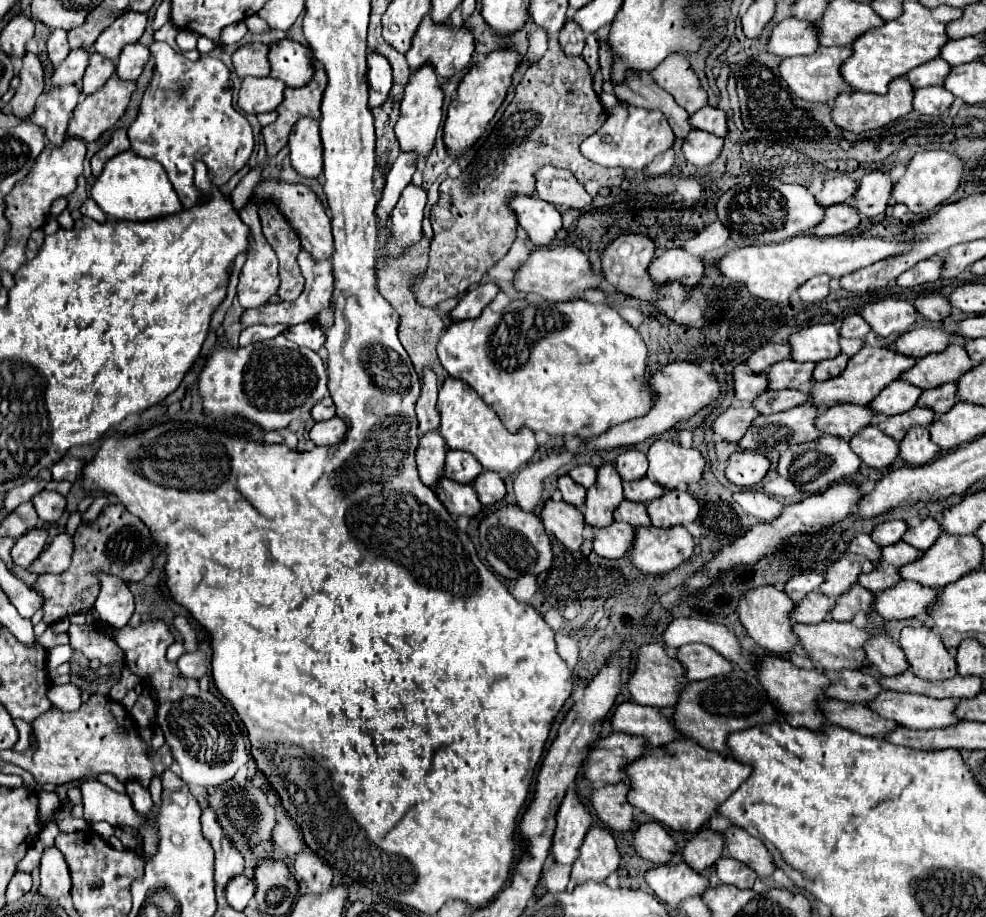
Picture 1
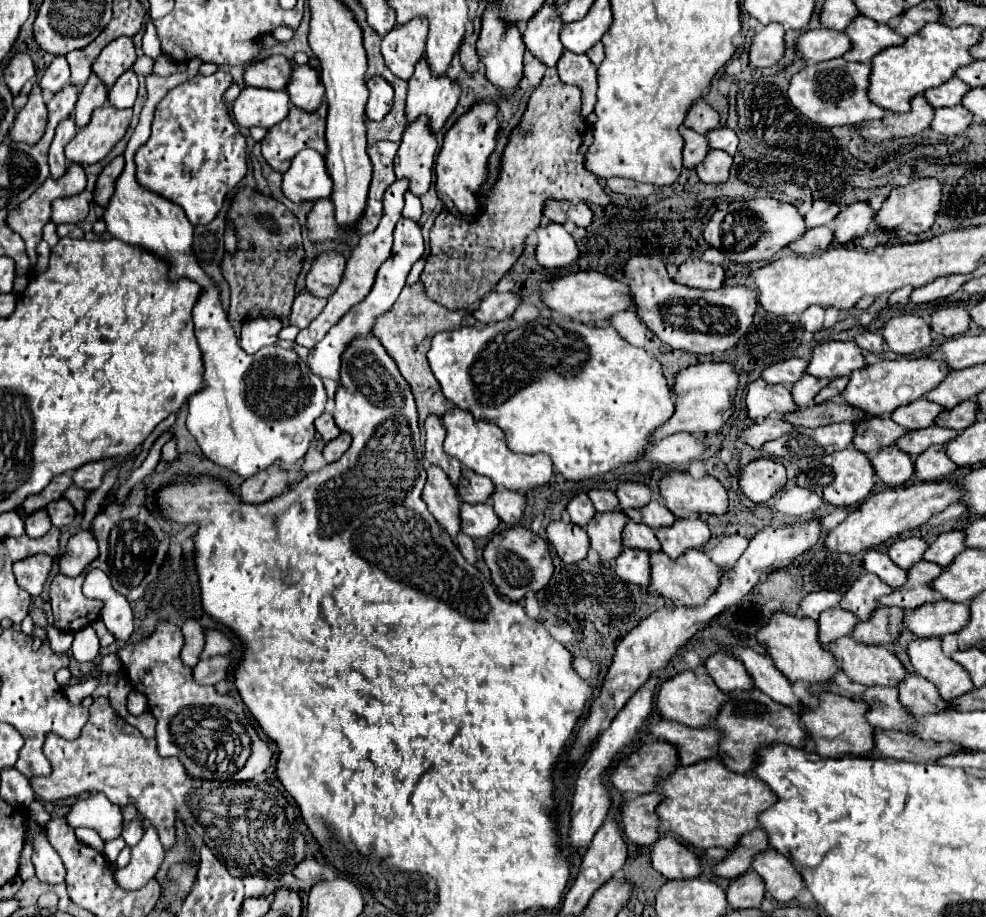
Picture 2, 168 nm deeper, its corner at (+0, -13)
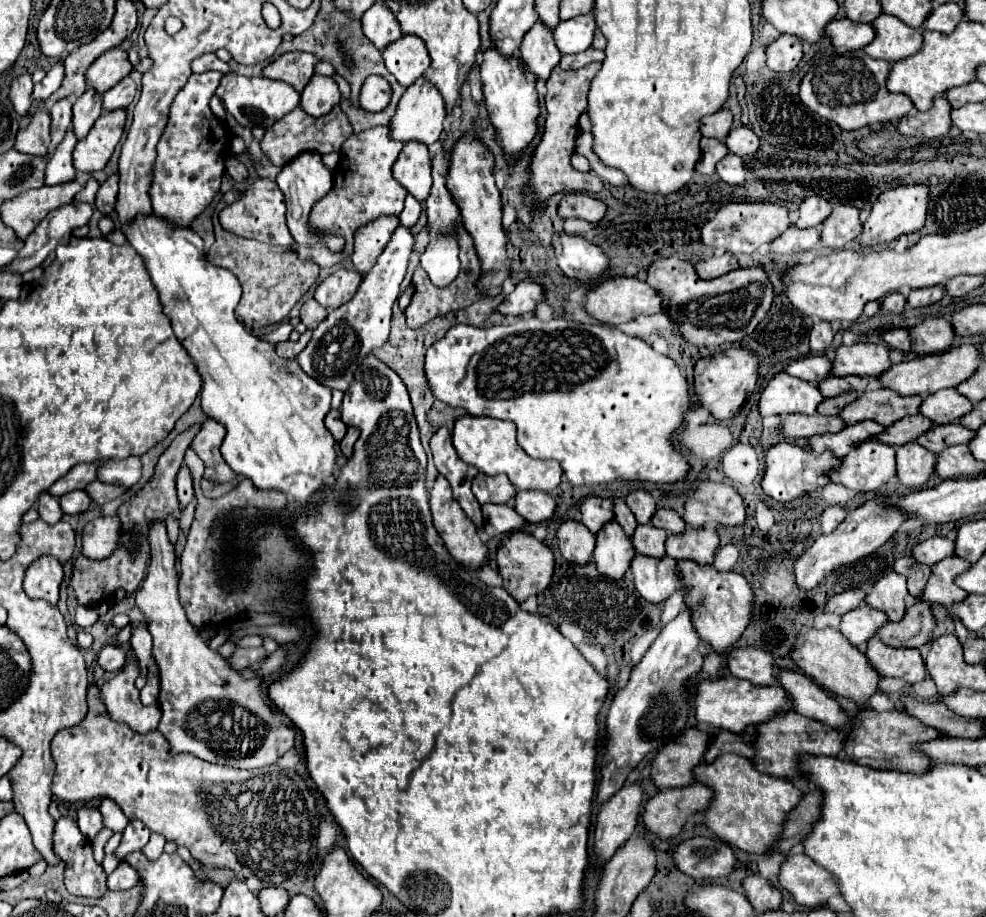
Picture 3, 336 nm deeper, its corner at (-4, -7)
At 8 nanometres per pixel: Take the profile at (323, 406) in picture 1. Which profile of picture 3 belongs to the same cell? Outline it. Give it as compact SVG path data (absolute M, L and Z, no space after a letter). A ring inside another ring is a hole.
M330 410L326 414L324 422L326 422L326 428L330 430L330 434L334 436L334 440L340 442L344 438L344 434L346 434L346 424L340 420L340 412L338 410Z

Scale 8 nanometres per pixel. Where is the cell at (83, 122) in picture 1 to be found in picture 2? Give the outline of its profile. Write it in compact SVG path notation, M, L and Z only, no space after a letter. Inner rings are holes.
M104 104L94 110L92 120L78 130L66 146L66 160L78 164L100 162L112 146L126 134L132 120L132 110L120 110Z

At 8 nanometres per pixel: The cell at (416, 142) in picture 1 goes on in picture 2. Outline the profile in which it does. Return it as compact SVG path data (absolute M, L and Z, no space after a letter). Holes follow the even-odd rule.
M416 118L412 126L406 126L394 158L394 170L398 178L410 180L410 192L416 196L428 192L430 188L436 148L436 136L428 134L424 118Z

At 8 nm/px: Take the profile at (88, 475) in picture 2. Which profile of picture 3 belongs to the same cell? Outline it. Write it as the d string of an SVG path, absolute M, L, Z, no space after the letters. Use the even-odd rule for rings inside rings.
M130 456L126 460L108 460L100 466L98 478L102 482L110 484L122 484L122 486L134 486L142 478L142 462L136 456Z

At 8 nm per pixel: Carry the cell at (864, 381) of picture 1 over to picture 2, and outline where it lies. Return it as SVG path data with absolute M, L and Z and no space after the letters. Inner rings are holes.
M928 356L882 360L882 362L864 366L864 370L856 370L844 394L840 394L838 398L842 402L848 402L856 410L864 410L864 414L868 416L882 416L882 414L894 412L898 406L904 406L904 404L914 402L916 398L922 398L926 392L936 388L948 372L950 368L944 362L936 358L928 358Z

